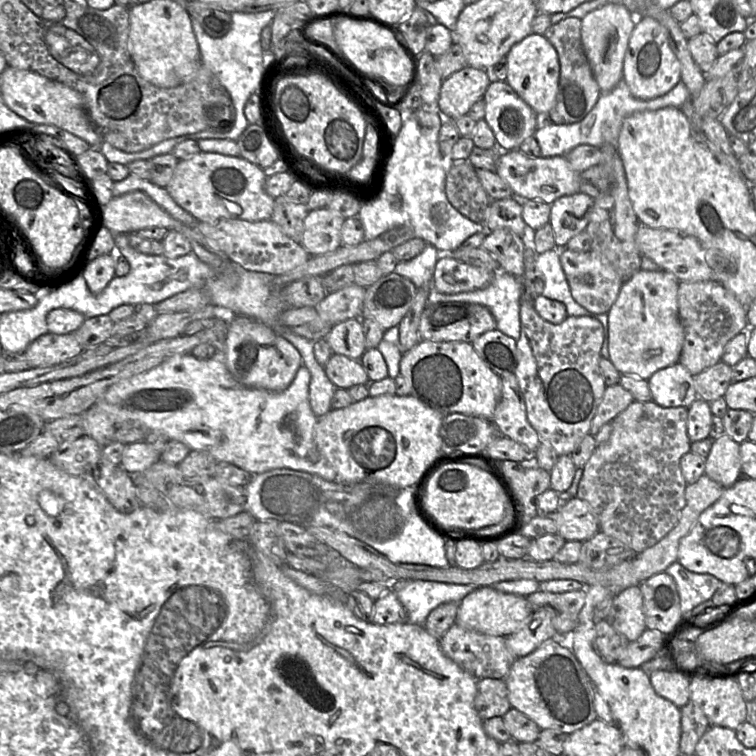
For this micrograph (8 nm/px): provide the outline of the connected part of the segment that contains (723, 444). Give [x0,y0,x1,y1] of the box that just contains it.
[705,433,743,488]

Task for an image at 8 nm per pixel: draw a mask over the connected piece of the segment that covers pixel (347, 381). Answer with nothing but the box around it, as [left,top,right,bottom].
[324,353,369,389]

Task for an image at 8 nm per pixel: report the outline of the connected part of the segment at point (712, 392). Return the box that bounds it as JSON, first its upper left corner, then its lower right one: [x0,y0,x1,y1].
[694,360,733,403]

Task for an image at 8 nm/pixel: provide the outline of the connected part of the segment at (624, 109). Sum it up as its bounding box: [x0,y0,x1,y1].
[533,78,691,157]

